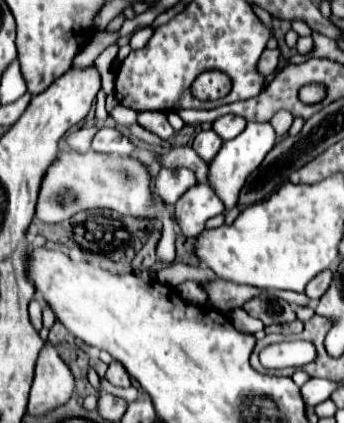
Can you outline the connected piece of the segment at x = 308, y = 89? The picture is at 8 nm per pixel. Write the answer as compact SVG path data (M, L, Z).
M309 84L309 86L303 86L301 92L299 92L299 98L307 104L313 104L313 102L319 102L325 98L325 88L319 86L319 84Z

